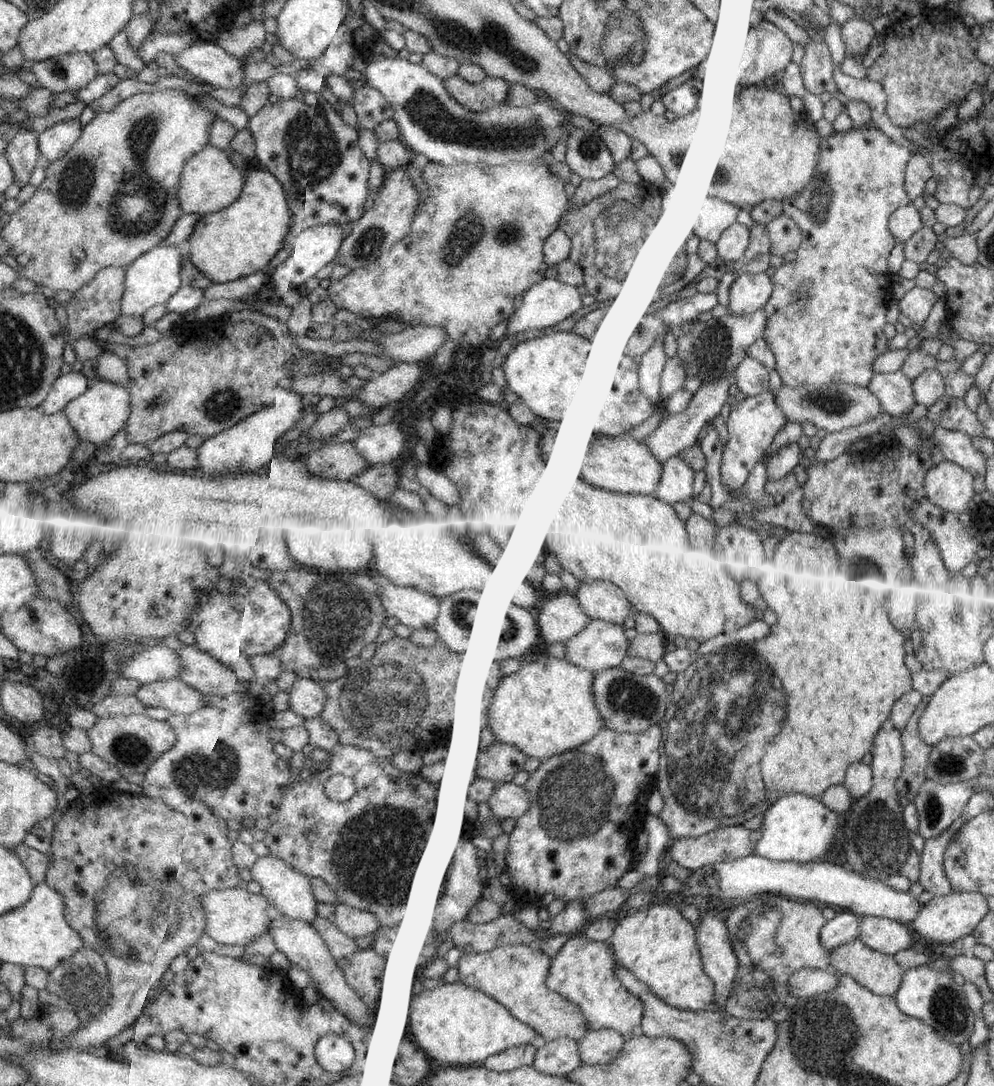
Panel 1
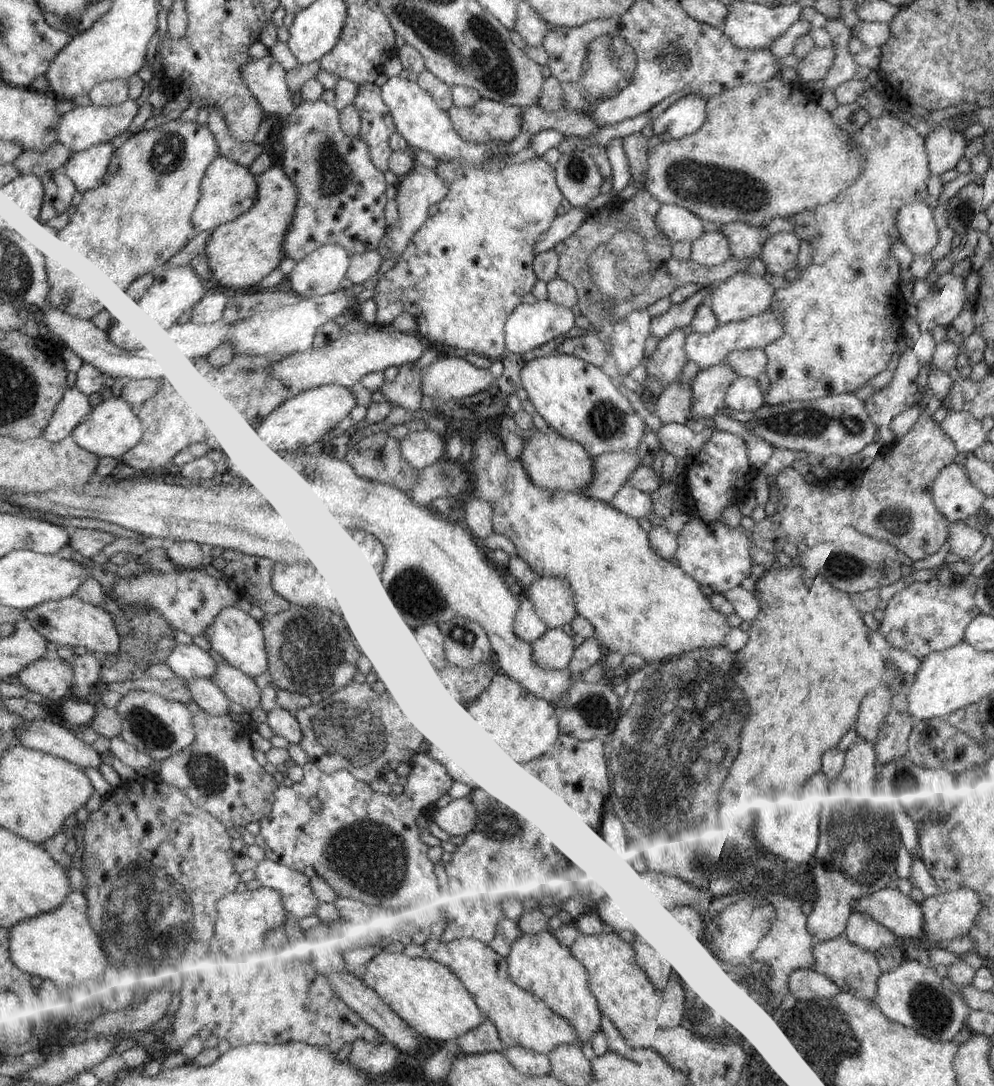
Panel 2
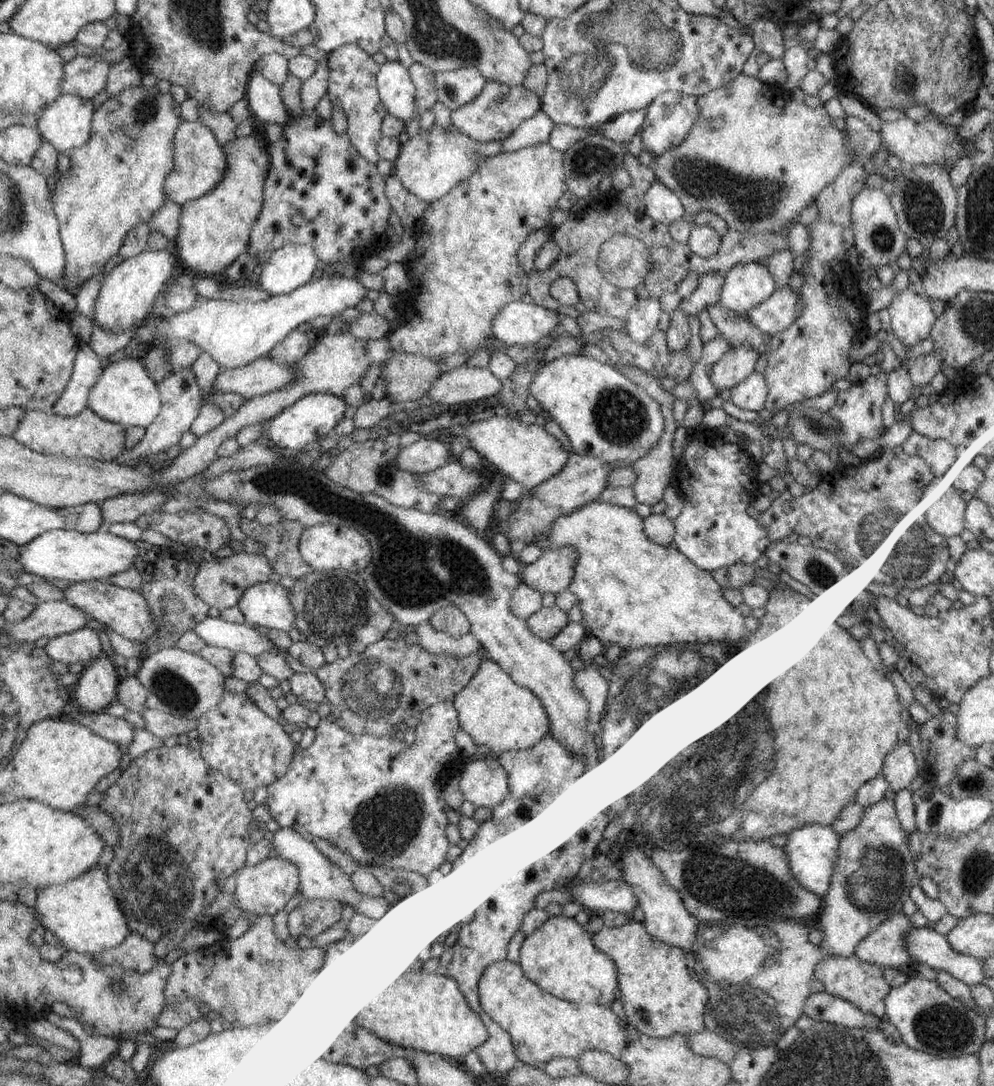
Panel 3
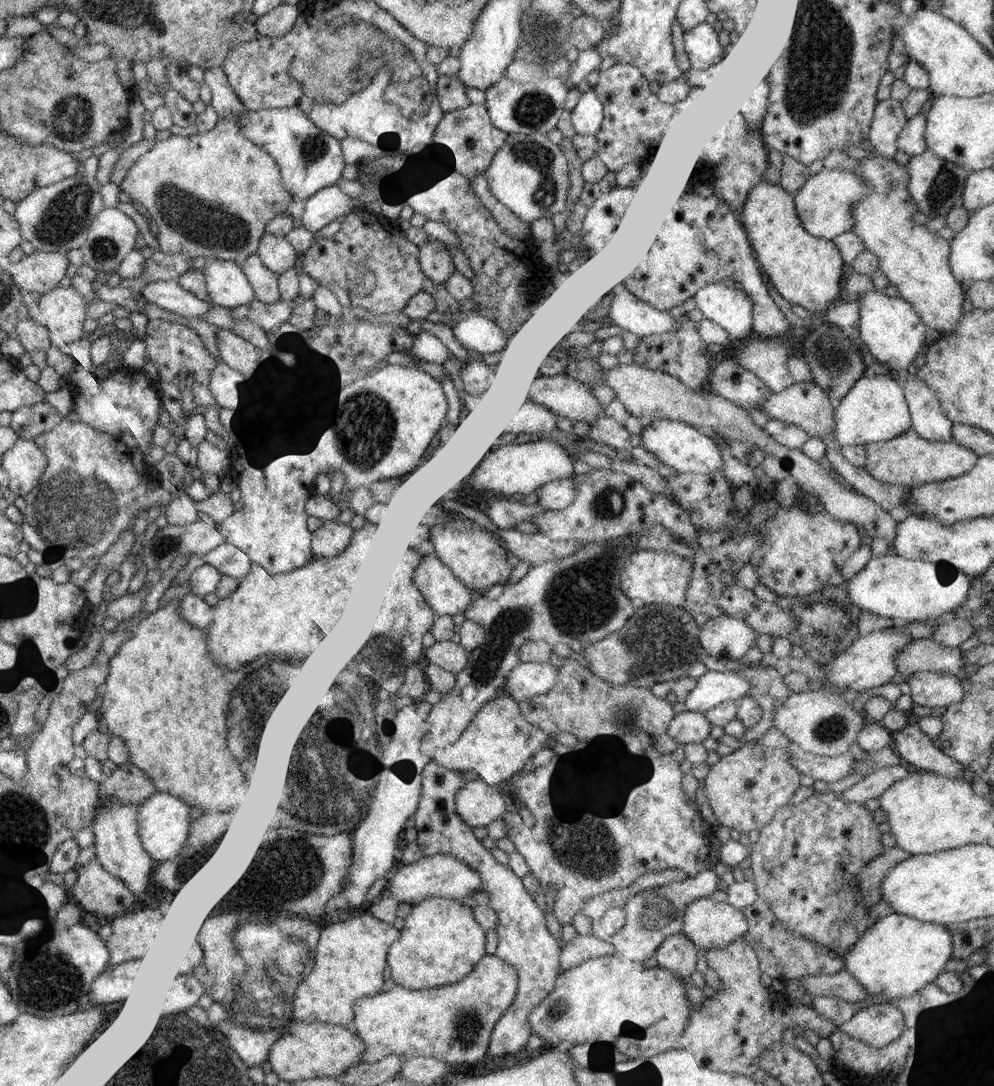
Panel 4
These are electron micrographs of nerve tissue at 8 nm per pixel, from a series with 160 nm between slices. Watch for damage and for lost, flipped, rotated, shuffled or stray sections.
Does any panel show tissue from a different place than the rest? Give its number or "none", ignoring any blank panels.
none

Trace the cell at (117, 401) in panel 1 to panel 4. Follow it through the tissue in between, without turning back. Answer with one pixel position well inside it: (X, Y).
(873, 410)

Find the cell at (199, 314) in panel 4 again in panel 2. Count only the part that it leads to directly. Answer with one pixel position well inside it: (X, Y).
(705, 350)

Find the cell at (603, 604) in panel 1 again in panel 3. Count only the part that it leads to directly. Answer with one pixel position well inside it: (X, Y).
(551, 573)

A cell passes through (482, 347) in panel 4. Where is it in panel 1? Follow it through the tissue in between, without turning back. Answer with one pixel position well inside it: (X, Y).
(550, 302)

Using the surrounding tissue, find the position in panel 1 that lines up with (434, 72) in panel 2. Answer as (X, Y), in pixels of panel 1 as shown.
(432, 61)

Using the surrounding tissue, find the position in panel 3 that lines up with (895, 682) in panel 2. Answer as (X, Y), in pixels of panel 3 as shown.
(924, 718)

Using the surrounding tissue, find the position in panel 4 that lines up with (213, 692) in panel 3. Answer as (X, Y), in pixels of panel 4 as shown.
(795, 734)

